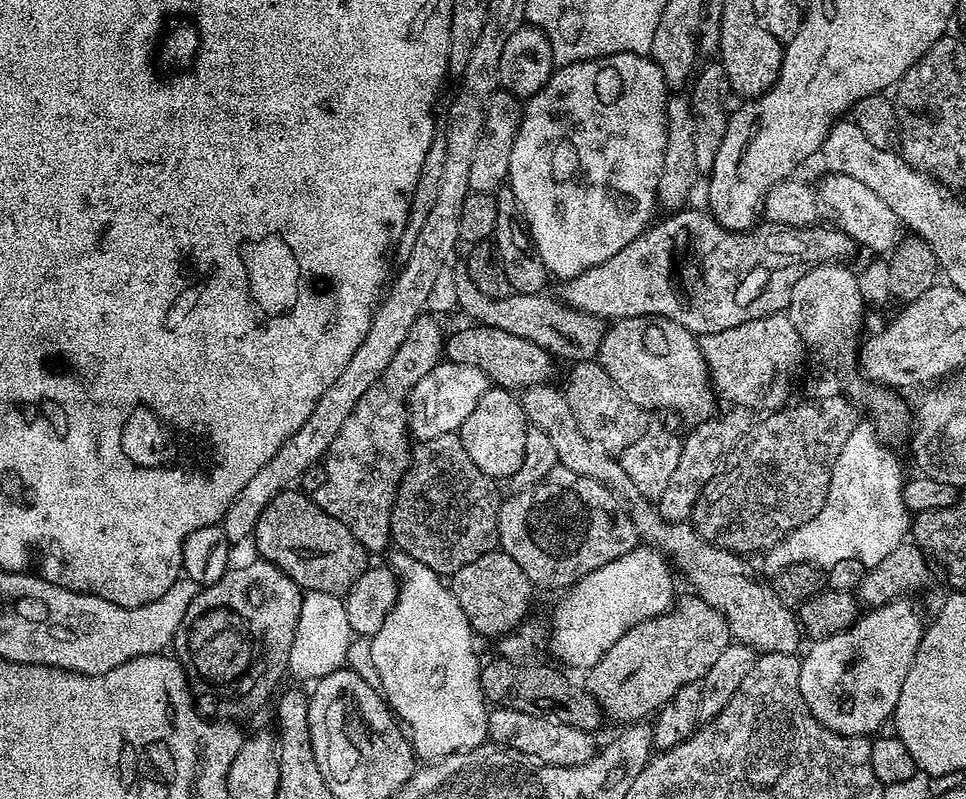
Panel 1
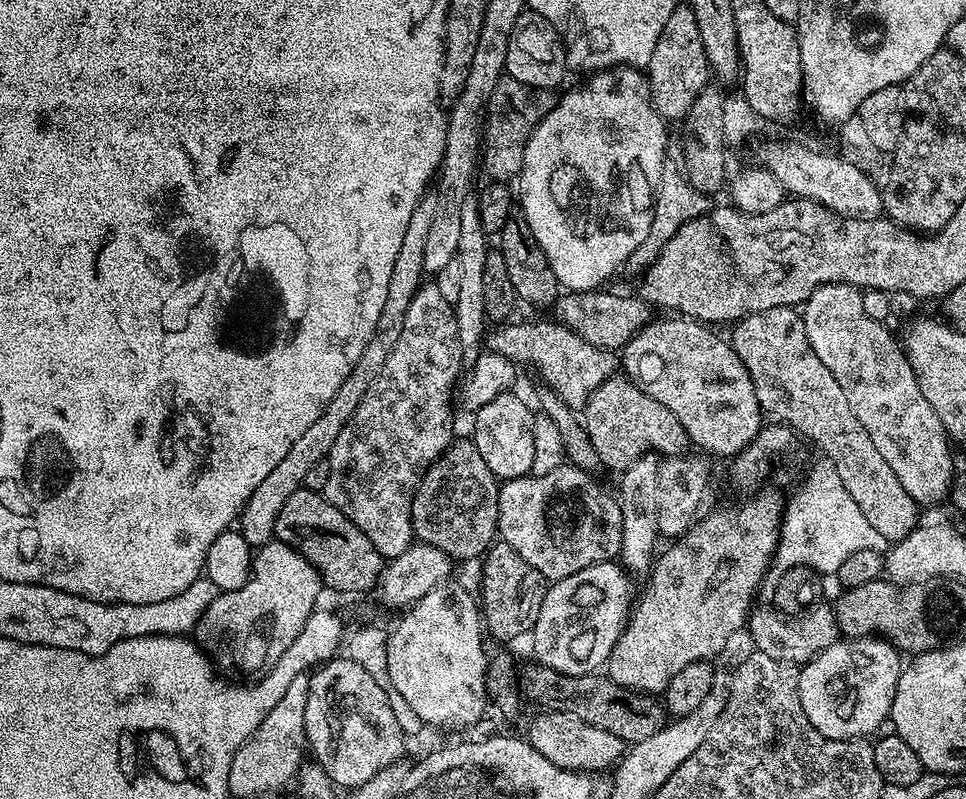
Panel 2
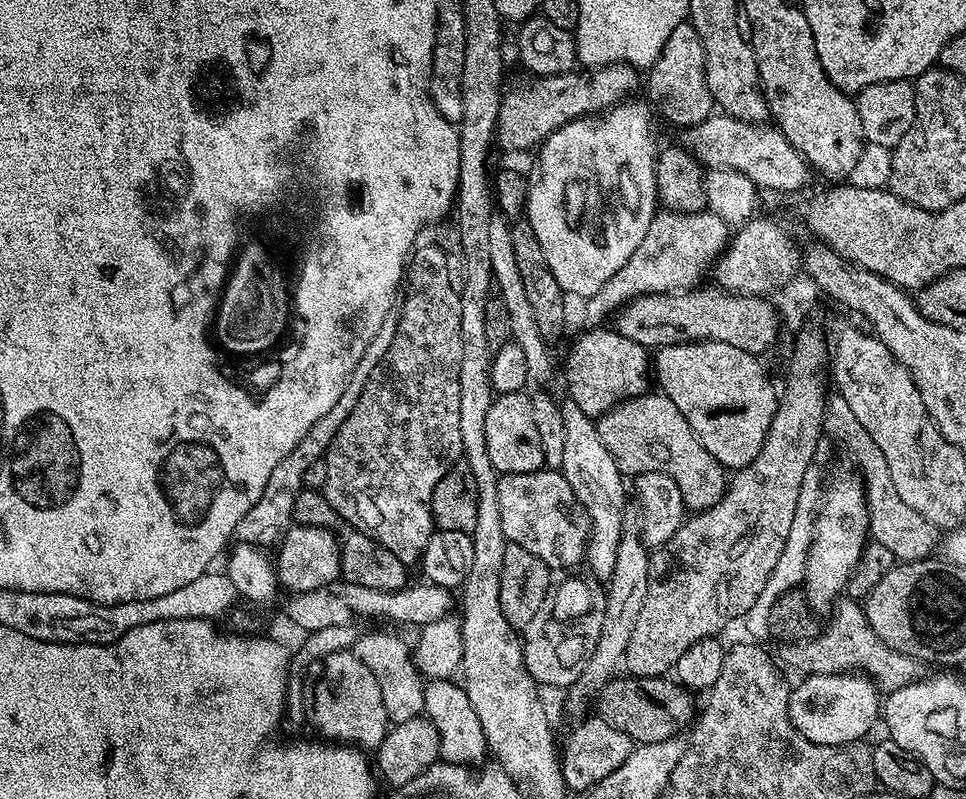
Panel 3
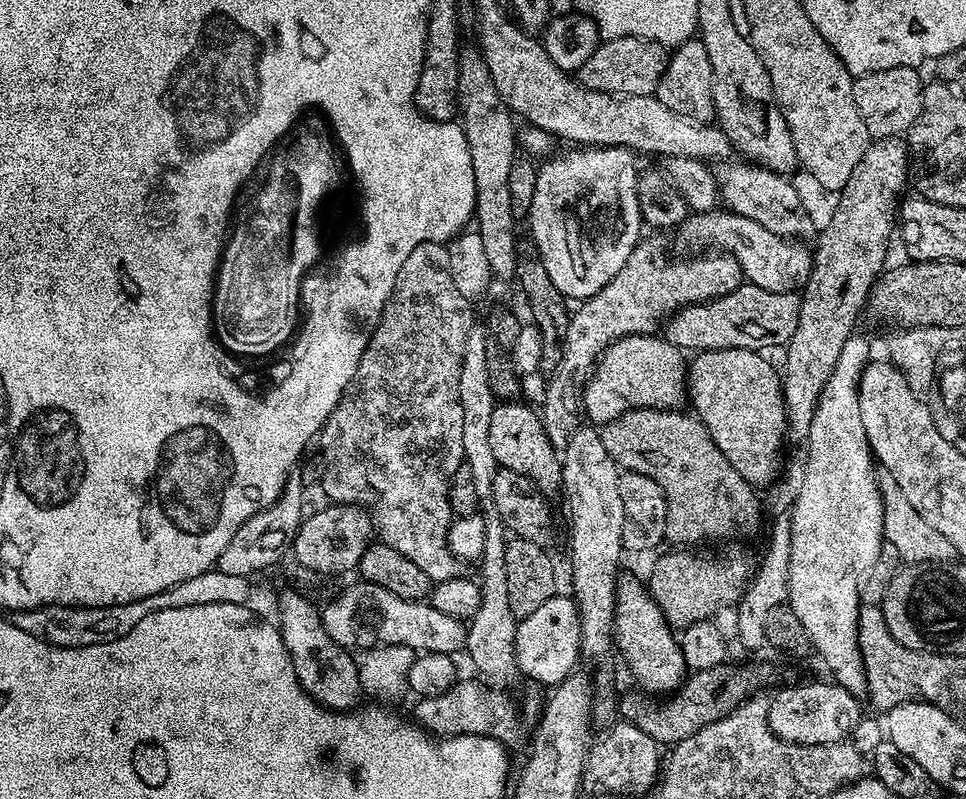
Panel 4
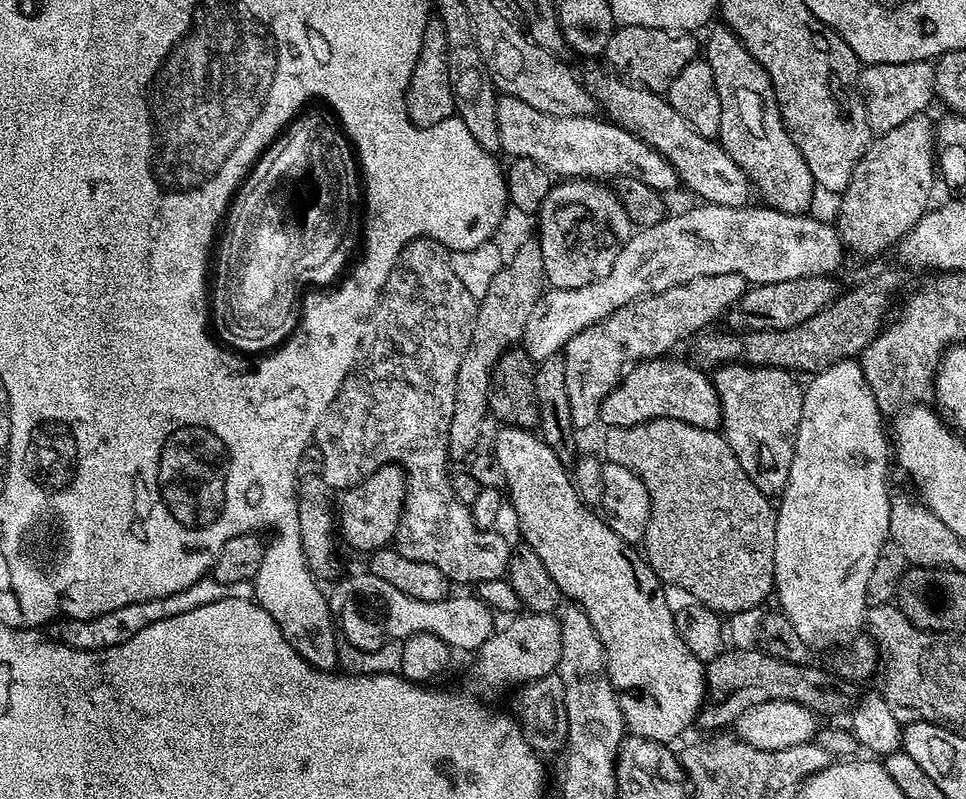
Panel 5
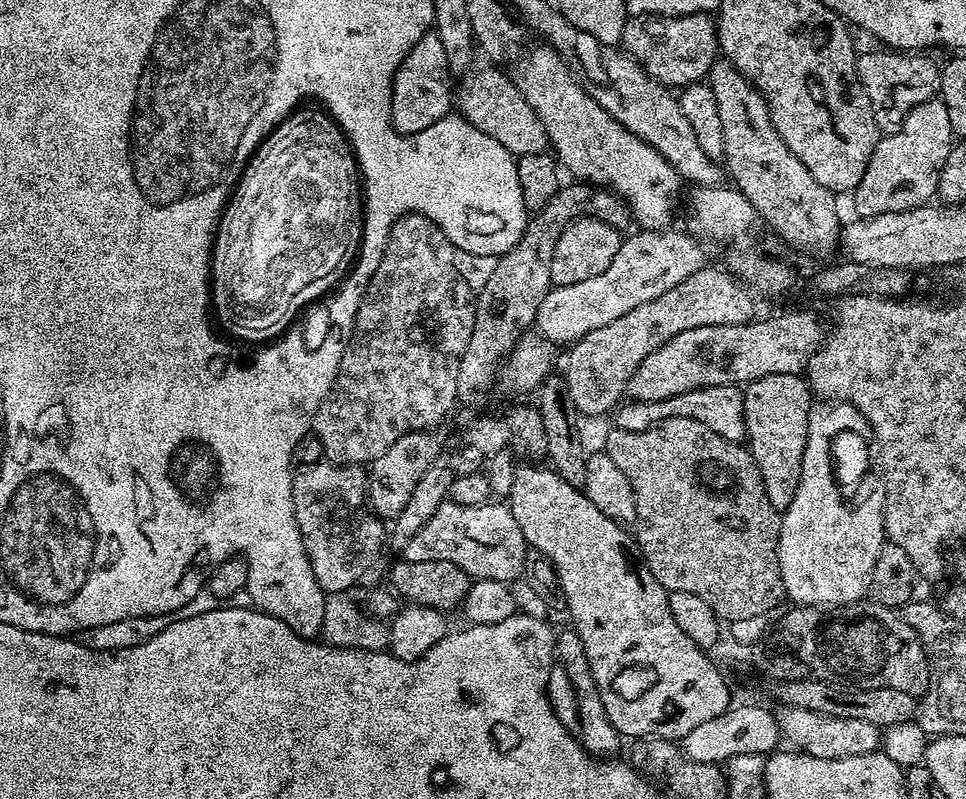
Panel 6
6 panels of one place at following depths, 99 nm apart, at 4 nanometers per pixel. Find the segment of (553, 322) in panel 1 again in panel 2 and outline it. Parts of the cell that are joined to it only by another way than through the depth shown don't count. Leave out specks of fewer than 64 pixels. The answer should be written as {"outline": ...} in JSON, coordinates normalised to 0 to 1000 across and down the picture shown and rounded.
{"outline":[[[614,363],[611,365],[585,364],[577,370],[573,382],[575,399],[584,406],[594,418],[607,423],[611,433],[619,433],[630,438],[645,437],[646,429],[660,413],[665,413],[677,399],[677,387],[674,380],[663,374],[661,369],[641,370],[638,365],[629,363]]]}

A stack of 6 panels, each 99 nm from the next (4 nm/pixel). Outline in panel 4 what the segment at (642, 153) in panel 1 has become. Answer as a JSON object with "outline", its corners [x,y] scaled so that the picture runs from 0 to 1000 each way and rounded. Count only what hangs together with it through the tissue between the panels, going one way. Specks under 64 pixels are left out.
{"outline":[[[596,183],[591,188],[593,190],[584,190],[581,195],[572,194],[558,207],[553,248],[547,259],[545,274],[551,284],[549,299],[573,358],[578,358],[578,363],[589,377],[604,378],[610,370],[619,368],[619,363],[623,363],[623,358],[627,358],[627,353],[631,353],[631,348],[636,348],[636,343],[640,343],[644,333],[648,333],[648,323],[652,323],[665,299],[658,232],[660,195],[653,185]]]}

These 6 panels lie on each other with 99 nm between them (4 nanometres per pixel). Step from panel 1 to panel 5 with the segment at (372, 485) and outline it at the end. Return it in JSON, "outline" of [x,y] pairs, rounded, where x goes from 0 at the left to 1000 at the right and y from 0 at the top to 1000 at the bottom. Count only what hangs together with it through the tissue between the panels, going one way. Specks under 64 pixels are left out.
{"outline":[[[436,298],[424,302],[416,313],[408,338],[404,338],[404,348],[400,348],[400,358],[393,364],[393,372],[389,374],[389,382],[385,384],[385,390],[381,395],[373,429],[373,443],[369,448],[369,457],[365,458],[360,472],[354,478],[354,483],[350,488],[346,503],[342,503],[337,518],[333,518],[325,547],[329,563],[333,563],[333,588],[330,594],[335,597],[335,602],[340,605],[341,612],[344,613],[365,611],[372,601],[387,593],[387,588],[391,588],[395,582],[407,578],[413,581],[420,592],[421,606],[418,618],[418,641],[414,645],[408,672],[410,690],[415,691],[420,698],[429,698],[429,703],[445,703],[445,708],[453,708],[453,713],[458,713],[458,718],[462,718],[465,727],[472,730],[473,726],[474,730],[486,731],[486,733],[492,733],[501,726],[519,725],[525,717],[526,705],[531,693],[531,687],[526,686],[525,673],[517,671],[516,665],[498,663],[493,660],[489,648],[488,635],[474,628],[474,623],[468,612],[466,589],[464,591],[464,581],[466,582],[464,549],[466,548],[466,523],[470,523],[470,488],[472,487],[474,461],[482,443],[483,434],[487,433],[487,423],[493,402],[494,379],[495,377],[487,368],[487,363],[482,363],[482,358],[478,358],[478,353],[474,353],[473,345],[470,344],[470,333],[466,333],[465,312],[459,310],[451,300]]]}

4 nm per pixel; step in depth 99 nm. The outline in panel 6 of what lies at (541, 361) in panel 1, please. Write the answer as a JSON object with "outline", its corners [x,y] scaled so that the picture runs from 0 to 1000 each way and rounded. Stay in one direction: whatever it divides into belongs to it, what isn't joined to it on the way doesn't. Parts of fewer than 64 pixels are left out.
{"outline":[[[760,481],[714,488],[710,493],[702,493],[698,498],[685,503],[660,503],[659,501],[646,503],[637,512],[637,521],[637,534],[653,541],[673,538],[673,533],[695,521],[701,521],[702,523],[718,523],[718,528],[727,528],[731,533],[735,533],[735,538],[739,538],[739,543],[747,543],[747,548],[753,551],[766,553],[774,544],[770,527],[770,493]]]}

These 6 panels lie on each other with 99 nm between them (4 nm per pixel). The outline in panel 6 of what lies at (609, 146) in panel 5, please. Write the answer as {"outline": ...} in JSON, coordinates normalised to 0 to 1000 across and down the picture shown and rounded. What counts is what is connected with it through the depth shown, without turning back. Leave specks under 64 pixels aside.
{"outline":[[[505,83],[481,94],[474,105],[474,140],[479,149],[486,150],[499,168],[507,168],[511,178],[520,178],[524,188],[537,198],[545,193],[567,190],[569,181],[565,158],[553,143],[553,133],[545,128],[545,123],[536,113],[533,99],[522,90],[517,90],[517,84]]]}

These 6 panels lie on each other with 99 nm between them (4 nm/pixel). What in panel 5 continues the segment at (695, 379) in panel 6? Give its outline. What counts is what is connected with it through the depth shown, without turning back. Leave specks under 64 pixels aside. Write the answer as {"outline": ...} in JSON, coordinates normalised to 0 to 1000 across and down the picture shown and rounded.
{"outline":[[[911,340],[887,360],[875,364],[861,380],[843,393],[834,403],[818,413],[748,413],[726,419],[725,446],[730,457],[769,456],[781,461],[815,461],[821,468],[844,468],[867,454],[869,451],[889,447],[894,434],[907,422],[913,409],[911,394],[919,385],[923,369],[932,360],[932,350],[923,340]]]}

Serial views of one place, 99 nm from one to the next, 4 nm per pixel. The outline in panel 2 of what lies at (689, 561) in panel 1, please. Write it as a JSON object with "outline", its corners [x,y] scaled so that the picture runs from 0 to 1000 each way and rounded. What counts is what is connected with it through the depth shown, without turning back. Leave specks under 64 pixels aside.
{"outline":[[[846,753],[825,771],[813,771],[798,760],[784,760],[772,777],[772,791],[778,795],[782,815],[793,819],[811,831],[831,834],[855,814],[867,800],[865,768],[860,755]]]}

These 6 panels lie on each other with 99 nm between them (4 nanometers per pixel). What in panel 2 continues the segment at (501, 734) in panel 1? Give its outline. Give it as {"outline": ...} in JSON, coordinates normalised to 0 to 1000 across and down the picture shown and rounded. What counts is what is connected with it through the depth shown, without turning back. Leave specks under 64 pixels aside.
{"outline":[[[560,890],[555,895],[559,896],[548,904],[545,925],[562,949],[582,964],[620,969],[624,961],[633,962],[648,940],[646,927],[631,919],[631,914],[619,914],[619,909],[602,904],[602,899],[594,899],[594,894]]]}

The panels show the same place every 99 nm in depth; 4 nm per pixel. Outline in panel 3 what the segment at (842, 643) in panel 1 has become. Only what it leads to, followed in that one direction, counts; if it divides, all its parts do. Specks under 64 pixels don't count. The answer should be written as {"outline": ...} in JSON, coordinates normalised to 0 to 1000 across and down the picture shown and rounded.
{"outline":[[[881,841],[833,846],[816,869],[818,904],[839,929],[855,934],[884,931],[906,909],[913,891],[913,871],[900,847]]]}

